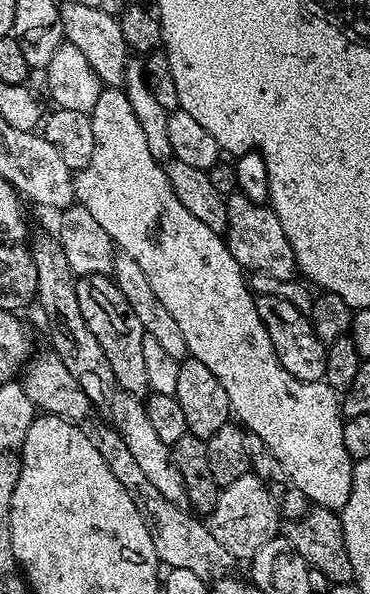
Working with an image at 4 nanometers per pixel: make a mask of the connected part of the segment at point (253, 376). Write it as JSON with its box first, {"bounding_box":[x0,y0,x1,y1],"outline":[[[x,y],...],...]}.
{"bounding_box":[74,88,353,511],"outline":[[[104,88],[97,100],[97,104],[91,110],[90,116],[91,123],[93,124],[93,140],[95,141],[93,160],[89,160],[89,164],[85,169],[78,171],[74,175],[75,202],[78,205],[86,207],[87,211],[97,219],[97,224],[101,224],[101,228],[105,228],[105,232],[109,232],[112,243],[122,253],[127,254],[133,260],[137,260],[137,265],[144,270],[145,276],[149,279],[149,285],[153,288],[153,292],[157,292],[158,298],[161,299],[161,304],[165,304],[167,311],[173,315],[173,320],[177,320],[177,325],[181,327],[181,332],[185,336],[188,355],[201,360],[201,364],[205,364],[205,368],[209,368],[209,372],[213,372],[213,376],[217,376],[217,380],[221,380],[221,388],[225,388],[225,396],[229,396],[232,415],[250,433],[256,434],[261,440],[265,440],[269,452],[273,452],[273,456],[277,456],[286,481],[297,484],[297,488],[301,488],[301,492],[305,492],[308,503],[324,506],[327,510],[342,511],[343,505],[349,500],[353,463],[349,452],[345,452],[345,436],[343,435],[343,423],[345,419],[341,409],[340,395],[334,388],[327,385],[326,381],[302,382],[293,376],[289,376],[289,372],[285,372],[281,360],[277,360],[277,352],[273,348],[273,340],[269,340],[269,332],[265,332],[265,324],[261,324],[261,316],[257,316],[255,294],[249,285],[248,279],[245,277],[243,267],[237,264],[237,260],[233,260],[226,241],[224,241],[221,235],[213,232],[213,228],[205,228],[205,224],[201,224],[201,220],[197,220],[197,216],[192,216],[185,209],[185,204],[181,204],[181,200],[177,200],[177,196],[167,179],[164,167],[155,159],[153,152],[149,152],[149,143],[145,141],[145,132],[141,132],[141,124],[137,124],[137,116],[133,116],[133,106],[129,104],[127,93],[122,88]]]}

